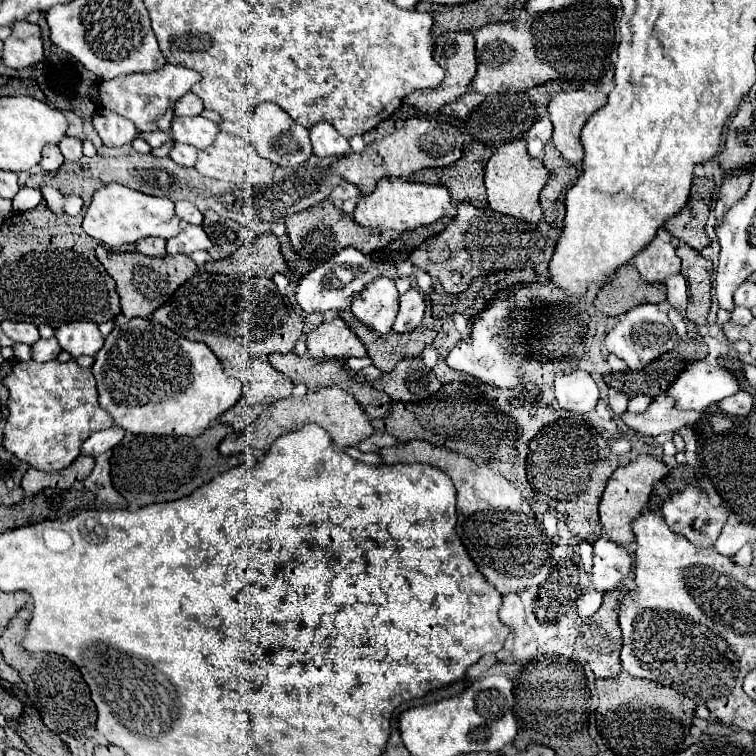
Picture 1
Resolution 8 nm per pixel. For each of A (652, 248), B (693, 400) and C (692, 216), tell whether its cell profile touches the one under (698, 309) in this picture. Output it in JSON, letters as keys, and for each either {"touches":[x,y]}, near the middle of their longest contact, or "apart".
{"A":{"touches":[678,257]},"B":"apart","C":{"touches":[688,246]}}

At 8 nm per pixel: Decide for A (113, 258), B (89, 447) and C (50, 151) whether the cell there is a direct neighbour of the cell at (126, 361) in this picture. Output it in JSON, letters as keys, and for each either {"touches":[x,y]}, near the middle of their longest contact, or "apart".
{"A":{"touches":[137,316]},"B":{"touches":[121,428]},"C":"apart"}

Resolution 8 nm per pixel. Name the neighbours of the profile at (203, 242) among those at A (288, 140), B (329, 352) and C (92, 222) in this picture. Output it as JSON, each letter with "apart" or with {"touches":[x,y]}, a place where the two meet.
{"A":"apart","B":"apart","C":{"touches":[177,233]}}

